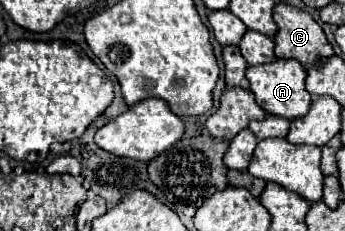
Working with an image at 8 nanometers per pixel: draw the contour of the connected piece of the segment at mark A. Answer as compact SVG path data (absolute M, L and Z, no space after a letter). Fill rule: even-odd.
M275 59L273 63L257 65L257 67L249 65L245 75L251 83L251 91L259 103L259 107L265 113L293 121L297 117L303 117L309 111L311 95L305 89L305 69L295 59Z

